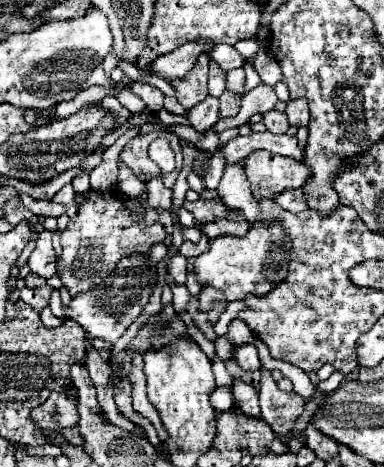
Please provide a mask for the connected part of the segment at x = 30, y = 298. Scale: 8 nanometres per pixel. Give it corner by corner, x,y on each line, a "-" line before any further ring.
44,284
40,288
22,288
20,298
26,304
30,304
36,312
42,312
50,302
50,294
52,294
52,288
48,284

